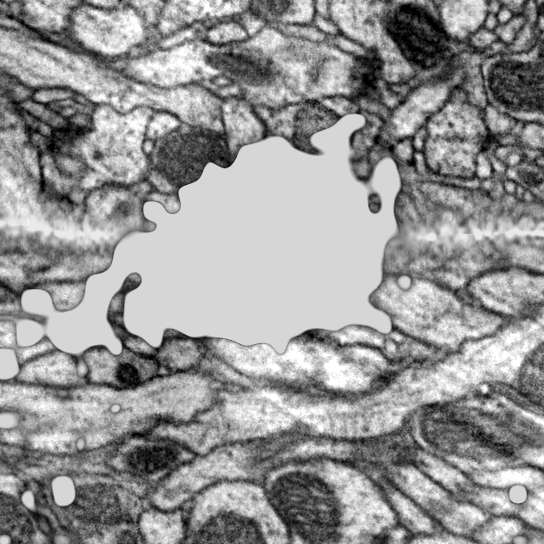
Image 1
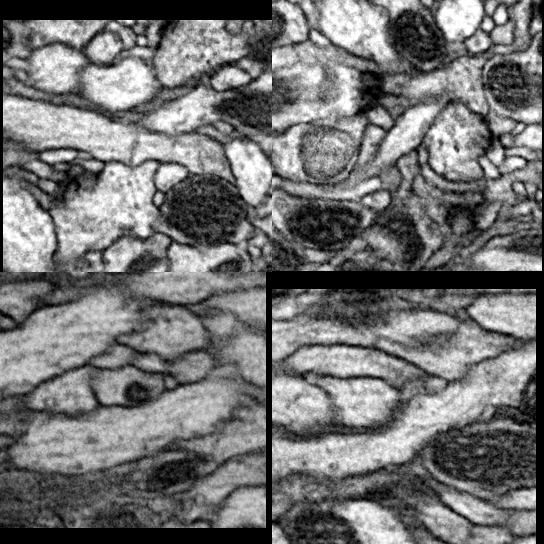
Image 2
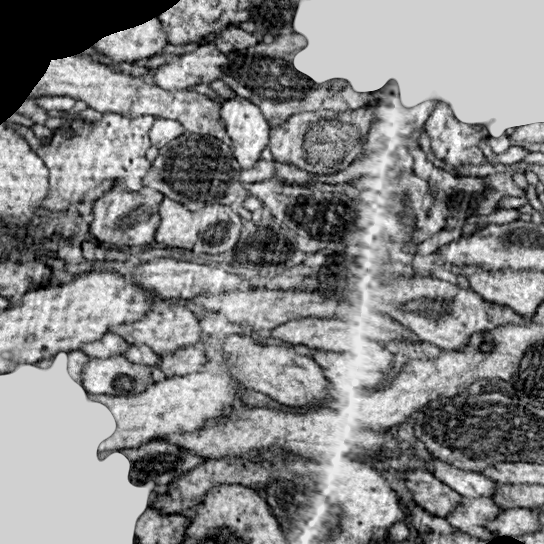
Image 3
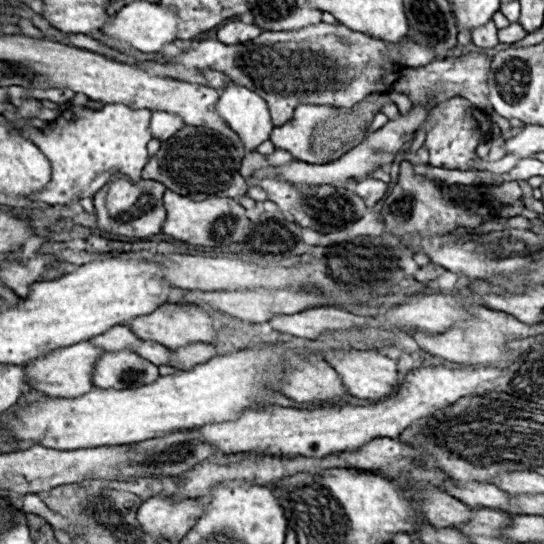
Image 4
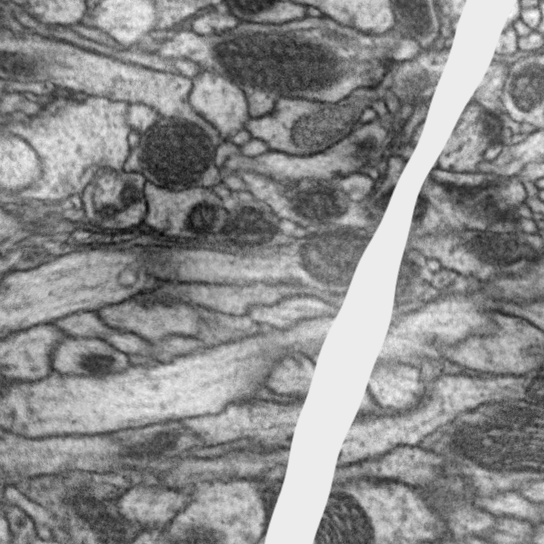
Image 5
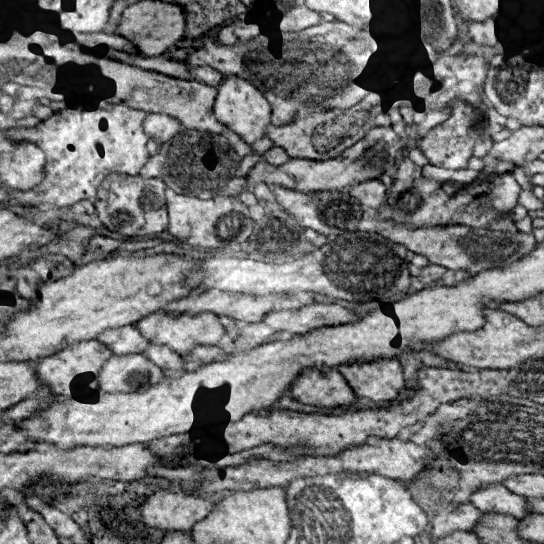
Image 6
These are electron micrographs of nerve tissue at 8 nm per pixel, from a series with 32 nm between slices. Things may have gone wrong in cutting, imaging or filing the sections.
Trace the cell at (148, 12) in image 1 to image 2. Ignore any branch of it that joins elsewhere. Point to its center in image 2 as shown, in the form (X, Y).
(147, 54)

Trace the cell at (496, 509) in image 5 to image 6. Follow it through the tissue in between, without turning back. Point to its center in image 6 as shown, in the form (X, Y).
(495, 499)

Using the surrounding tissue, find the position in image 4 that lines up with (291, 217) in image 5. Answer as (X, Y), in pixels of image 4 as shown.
(313, 225)

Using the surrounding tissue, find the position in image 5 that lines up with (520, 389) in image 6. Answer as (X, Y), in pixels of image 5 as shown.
(538, 396)

